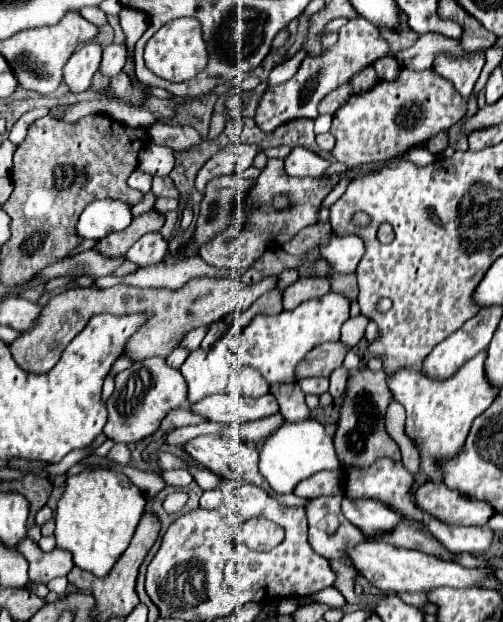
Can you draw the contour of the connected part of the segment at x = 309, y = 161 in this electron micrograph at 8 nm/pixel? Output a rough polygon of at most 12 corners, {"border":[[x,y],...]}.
{"border":[[308,148],[286,156],[288,176],[322,176],[328,160]]}

